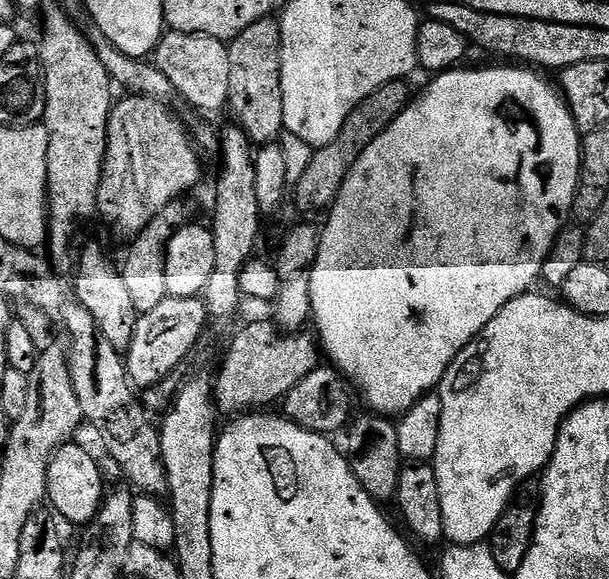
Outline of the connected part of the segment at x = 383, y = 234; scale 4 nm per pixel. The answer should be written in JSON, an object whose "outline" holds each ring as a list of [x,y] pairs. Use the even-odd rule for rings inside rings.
{"outline":[[[496,65],[496,66],[500,66],[500,67],[468,67],[468,66],[465,66],[465,67],[464,67],[464,68],[463,68],[463,69],[453,69],[453,70],[451,70],[451,71],[442,71],[442,72],[439,72],[439,74],[437,74],[437,75],[436,75],[436,76],[435,76],[435,78],[433,78],[433,79],[436,79],[436,80],[434,80],[434,81],[433,81],[433,83],[432,83],[432,84],[430,84],[430,85],[429,85],[429,87],[428,87],[428,88],[426,88],[426,89],[425,89],[425,91],[424,91],[424,92],[422,92],[422,93],[421,93],[421,95],[420,95],[420,96],[418,96],[418,97],[417,97],[417,99],[416,99],[416,96],[415,96],[415,98],[413,98],[413,99],[412,99],[412,100],[411,100],[411,102],[409,102],[409,104],[408,104],[408,106],[407,106],[407,107],[405,107],[405,108],[404,108],[404,112],[403,112],[403,113],[402,113],[402,114],[400,114],[400,116],[398,116],[398,117],[397,117],[397,119],[395,119],[395,120],[394,120],[394,121],[393,121],[393,122],[392,122],[392,123],[391,123],[391,125],[389,125],[389,127],[387,127],[387,128],[386,128],[386,130],[385,130],[385,131],[384,131],[384,132],[383,132],[383,133],[382,133],[382,134],[381,134],[381,135],[378,135],[378,136],[377,136],[377,137],[376,137],[376,140],[374,140],[374,142],[372,142],[372,144],[370,144],[370,146],[369,146],[369,147],[368,147],[368,148],[366,148],[366,149],[365,149],[365,151],[364,151],[364,152],[363,152],[363,153],[362,153],[362,154],[360,154],[360,156],[359,156],[359,157],[358,157],[358,161],[357,161],[357,162],[356,162],[356,164],[355,164],[355,165],[354,165],[354,169],[353,169],[353,170],[352,170],[352,171],[351,171],[351,173],[349,173],[349,174],[348,174],[348,176],[347,176],[347,177],[346,177],[346,181],[345,181],[345,182],[344,182],[344,184],[343,184],[343,185],[342,185],[342,189],[341,189],[341,190],[340,190],[340,192],[339,192],[339,193],[338,193],[338,197],[337,197],[337,198],[336,198],[336,201],[335,201],[335,203],[333,203],[333,204],[332,204],[332,206],[331,206],[331,208],[330,208],[330,210],[329,210],[329,211],[328,211],[328,212],[327,212],[327,215],[328,215],[328,214],[329,214],[329,215],[328,215],[328,224],[326,224],[326,225],[325,225],[325,227],[322,227],[322,230],[321,230],[321,231],[320,231],[320,248],[319,248],[319,249],[318,249],[318,257],[317,257],[317,258],[316,258],[316,259],[315,259],[315,261],[313,261],[313,262],[312,262],[312,270],[311,270],[311,271],[309,271],[309,277],[310,277],[310,301],[311,301],[311,302],[312,302],[312,314],[311,314],[311,318],[312,318],[312,319],[313,319],[313,320],[314,320],[314,325],[315,325],[315,323],[316,323],[316,327],[317,327],[317,329],[318,329],[318,330],[320,330],[320,335],[319,335],[319,334],[318,334],[318,343],[319,343],[319,346],[320,346],[320,347],[321,347],[321,348],[322,348],[322,351],[323,351],[323,354],[324,354],[324,355],[325,355],[325,356],[326,356],[326,359],[327,359],[327,362],[328,362],[328,363],[329,363],[329,364],[331,364],[331,366],[332,366],[332,367],[334,367],[334,368],[335,368],[335,369],[336,369],[336,370],[337,370],[337,371],[339,371],[339,372],[340,372],[340,374],[341,374],[341,376],[343,376],[343,378],[344,378],[344,379],[345,379],[345,380],[347,380],[347,382],[348,382],[348,383],[349,383],[349,384],[351,384],[351,386],[352,386],[352,387],[353,387],[353,388],[355,388],[355,390],[356,390],[356,391],[357,391],[357,392],[358,392],[358,395],[359,395],[359,391],[358,391],[358,390],[360,390],[360,395],[361,395],[361,397],[362,397],[362,398],[364,398],[364,403],[365,403],[365,405],[366,405],[366,406],[368,406],[368,407],[365,407],[365,408],[367,408],[367,410],[368,410],[368,411],[369,411],[369,412],[372,412],[372,413],[375,413],[375,414],[378,414],[378,415],[381,415],[381,416],[385,416],[385,417],[399,417],[399,416],[401,416],[401,415],[403,415],[403,414],[404,414],[404,412],[405,412],[405,411],[408,411],[408,410],[410,410],[410,409],[411,409],[411,407],[412,407],[412,406],[413,406],[413,405],[415,405],[415,403],[417,403],[417,401],[419,401],[419,400],[420,400],[420,399],[421,399],[421,397],[422,397],[422,396],[424,396],[424,395],[427,395],[427,394],[429,394],[429,392],[431,392],[431,391],[432,391],[432,390],[433,390],[433,389],[436,389],[436,388],[439,388],[439,386],[440,386],[440,383],[441,383],[441,382],[442,382],[442,381],[443,381],[443,380],[444,380],[444,374],[445,374],[445,373],[447,373],[447,371],[448,371],[448,370],[449,370],[449,369],[450,369],[450,365],[451,365],[451,364],[452,364],[452,362],[454,362],[454,361],[455,361],[455,359],[456,359],[456,358],[457,358],[457,357],[458,357],[458,353],[459,353],[459,352],[460,352],[460,350],[461,350],[461,349],[463,349],[463,348],[464,348],[464,347],[465,347],[465,345],[467,345],[467,343],[468,343],[468,342],[469,342],[469,341],[470,341],[470,340],[472,340],[472,339],[476,339],[476,338],[478,338],[478,337],[479,337],[479,335],[480,335],[480,334],[481,334],[481,333],[482,333],[482,329],[486,329],[486,325],[490,325],[490,321],[494,321],[494,317],[498,317],[498,313],[499,313],[499,312],[500,312],[500,311],[501,311],[501,310],[502,310],[502,308],[504,308],[504,306],[506,306],[506,305],[507,305],[507,304],[508,304],[508,303],[509,303],[509,302],[510,302],[510,301],[514,301],[514,297],[518,297],[518,296],[519,296],[519,295],[523,295],[523,294],[525,294],[525,293],[528,293],[528,292],[531,292],[531,291],[532,291],[532,290],[533,290],[533,288],[535,288],[535,287],[532,287],[532,286],[534,286],[534,285],[535,285],[535,283],[538,283],[538,280],[539,280],[539,279],[540,279],[540,270],[541,270],[541,269],[542,269],[542,265],[543,265],[543,264],[544,264],[544,262],[545,262],[545,261],[546,261],[546,257],[547,257],[547,256],[548,256],[548,254],[549,254],[549,253],[550,253],[550,249],[551,249],[551,248],[552,248],[552,246],[553,246],[553,245],[554,245],[554,241],[555,241],[555,240],[556,240],[556,238],[558,238],[558,236],[560,236],[560,232],[561,232],[561,231],[563,231],[563,230],[564,230],[564,228],[565,228],[565,226],[566,226],[566,220],[564,220],[564,218],[566,218],[566,217],[567,217],[567,218],[569,218],[569,216],[571,216],[571,215],[572,215],[572,206],[573,206],[573,205],[574,205],[574,197],[575,197],[575,196],[576,196],[576,190],[578,190],[578,188],[579,188],[579,187],[580,187],[580,149],[581,149],[581,146],[582,146],[582,132],[581,132],[581,130],[580,130],[580,128],[579,128],[579,127],[577,127],[577,126],[576,126],[576,118],[575,118],[575,117],[574,117],[574,116],[572,116],[572,110],[571,110],[571,109],[569,109],[569,108],[568,108],[568,104],[567,104],[567,102],[566,102],[566,100],[565,100],[565,98],[564,98],[564,96],[563,96],[563,94],[561,94],[561,92],[560,92],[560,91],[559,91],[559,90],[557,90],[557,88],[556,88],[556,87],[555,87],[555,86],[553,86],[553,84],[552,84],[552,87],[553,87],[553,88],[552,88],[552,87],[551,87],[551,85],[550,85],[550,84],[548,84],[548,83],[547,83],[547,81],[546,81],[546,80],[544,80],[544,79],[543,79],[543,77],[542,77],[542,76],[540,76],[540,75],[543,75],[543,74],[540,74],[540,73],[537,73],[537,72],[536,72],[536,71],[535,71],[535,70],[532,70],[532,69],[529,69],[529,68],[528,68],[528,67],[527,67],[527,66],[524,66],[524,65]]]}

